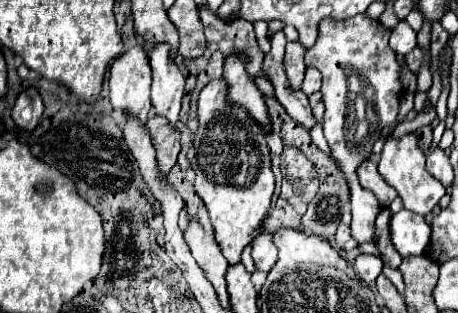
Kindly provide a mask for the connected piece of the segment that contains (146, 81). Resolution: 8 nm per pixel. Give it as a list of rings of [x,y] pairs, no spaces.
[[[134,46],[120,54],[110,66],[110,102],[116,110],[130,110],[146,122],[152,108],[152,71],[146,50]]]

